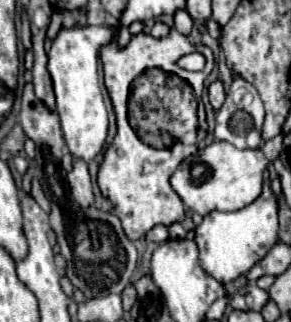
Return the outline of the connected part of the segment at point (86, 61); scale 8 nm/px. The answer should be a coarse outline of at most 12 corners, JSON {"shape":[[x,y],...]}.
{"shape":[[117,27],[61,29],[49,49],[73,157],[91,161],[109,117],[97,57]]}

